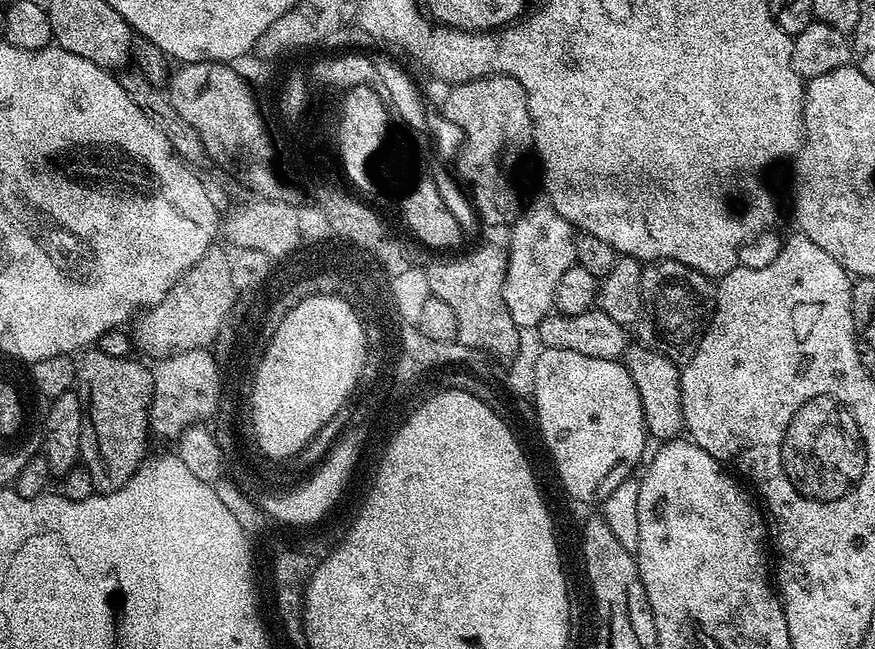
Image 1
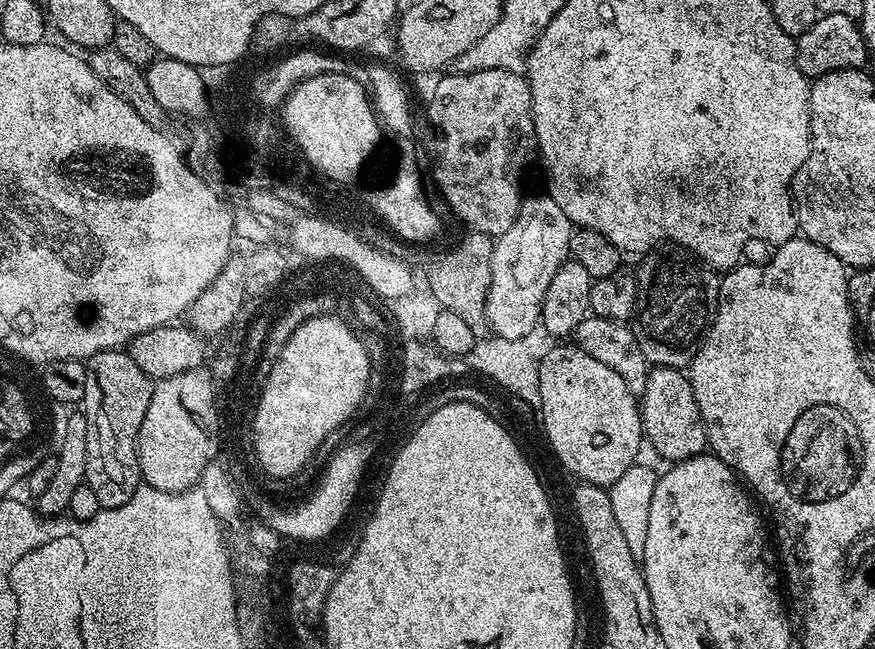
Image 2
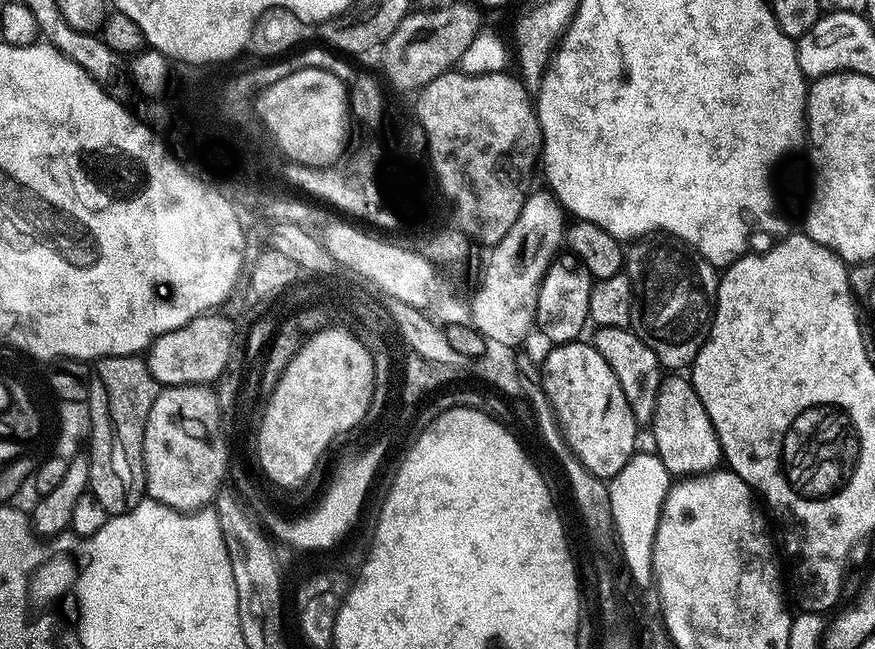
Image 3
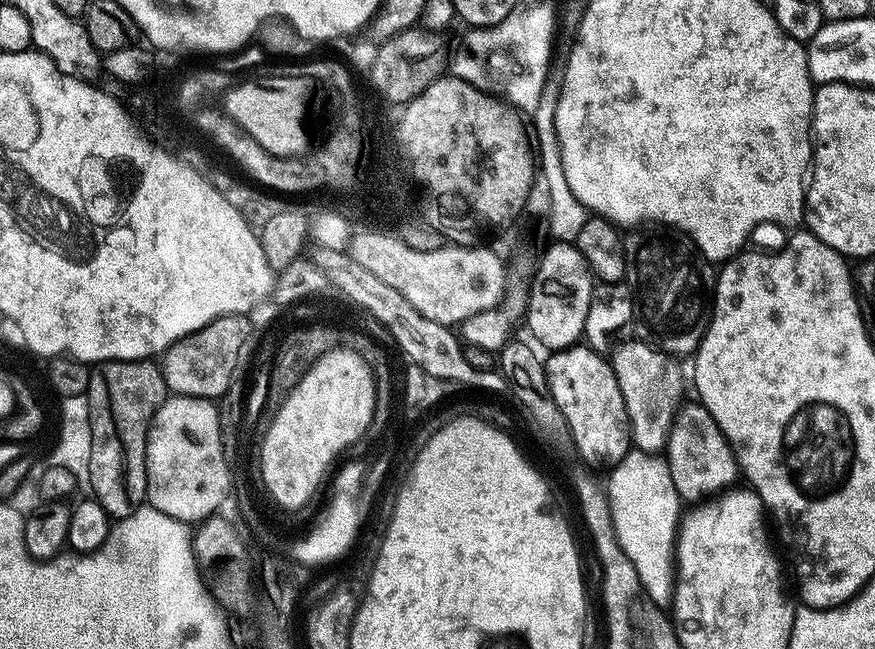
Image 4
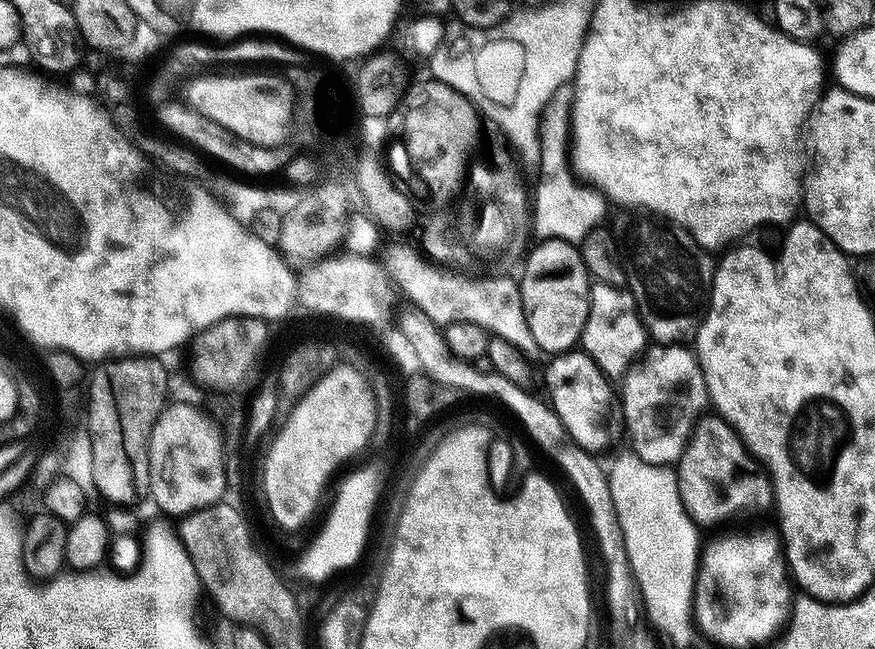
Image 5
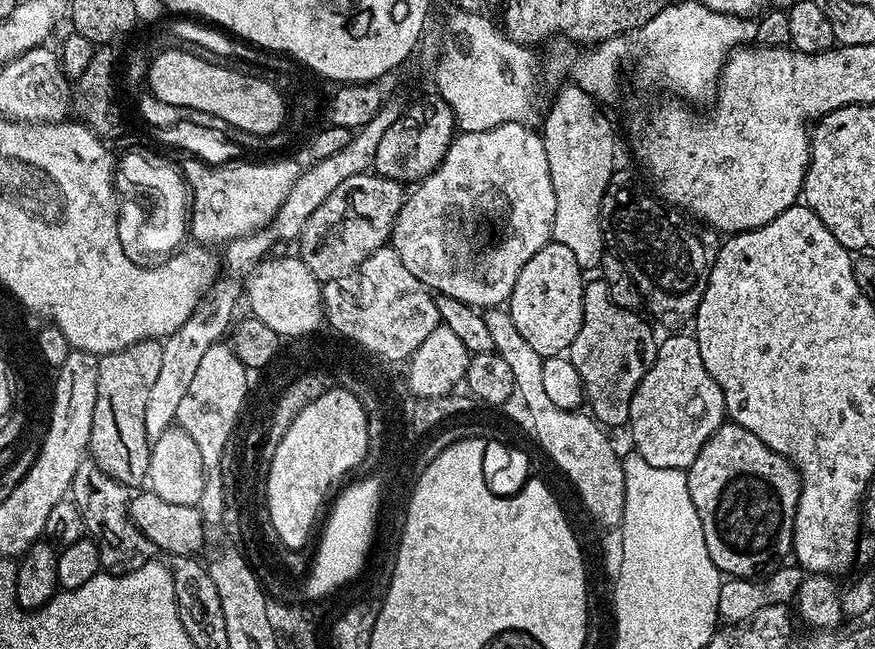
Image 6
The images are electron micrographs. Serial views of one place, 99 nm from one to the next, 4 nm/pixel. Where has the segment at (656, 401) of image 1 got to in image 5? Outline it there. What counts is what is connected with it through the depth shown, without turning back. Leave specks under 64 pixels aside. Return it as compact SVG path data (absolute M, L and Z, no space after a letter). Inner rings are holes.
M715 414L705 415L696 425L691 439L688 440L688 446L680 461L675 465L674 471L682 506L697 526L704 527L705 524L706 527L712 528L715 524L724 524L727 520L734 519L736 515L760 516L763 512L773 511L772 479L765 472L764 465L752 456L736 431Z

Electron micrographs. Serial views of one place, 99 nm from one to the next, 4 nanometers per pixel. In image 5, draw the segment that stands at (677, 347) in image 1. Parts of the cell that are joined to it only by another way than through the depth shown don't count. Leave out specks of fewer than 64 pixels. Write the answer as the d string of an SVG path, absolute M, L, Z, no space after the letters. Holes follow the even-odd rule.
M620 210L610 220L610 231L616 237L616 247L626 254L622 263L628 274L626 285L636 299L636 309L648 335L657 345L683 345L695 337L704 320L712 294L714 260L682 226L663 216L644 210Z

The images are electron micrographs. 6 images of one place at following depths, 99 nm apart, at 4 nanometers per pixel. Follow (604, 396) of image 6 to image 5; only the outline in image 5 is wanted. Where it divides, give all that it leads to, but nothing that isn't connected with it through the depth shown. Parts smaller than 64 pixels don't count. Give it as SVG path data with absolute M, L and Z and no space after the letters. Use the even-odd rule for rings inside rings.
M599 282L592 284L592 292L588 295L588 317L580 335L580 344L582 351L608 378L623 378L629 368L641 359L640 351L650 344L650 337L636 309L636 299L627 287L615 288Z

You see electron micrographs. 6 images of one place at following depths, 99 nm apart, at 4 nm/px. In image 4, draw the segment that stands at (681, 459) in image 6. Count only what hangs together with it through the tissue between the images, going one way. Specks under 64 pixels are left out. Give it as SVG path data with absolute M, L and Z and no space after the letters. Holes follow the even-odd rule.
M632 340L620 349L617 347L616 354L613 357L611 355L610 363L618 382L618 390L622 390L631 443L641 452L660 454L665 451L672 424L685 403L686 376L685 373L684 376L680 373L680 368L676 365L679 363L669 353L649 344Z

